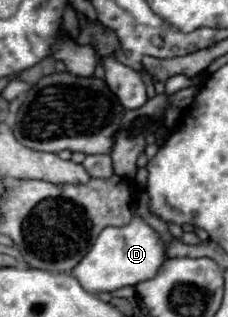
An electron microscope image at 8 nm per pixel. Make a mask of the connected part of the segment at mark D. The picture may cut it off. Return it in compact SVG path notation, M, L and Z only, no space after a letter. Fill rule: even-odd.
M134 217L132 223L124 227L106 227L98 235L94 247L84 255L78 267L74 267L72 275L82 283L86 291L94 295L112 293L116 289L152 279L158 267L164 263L164 259L166 259L166 245L162 243L160 235L140 217Z

